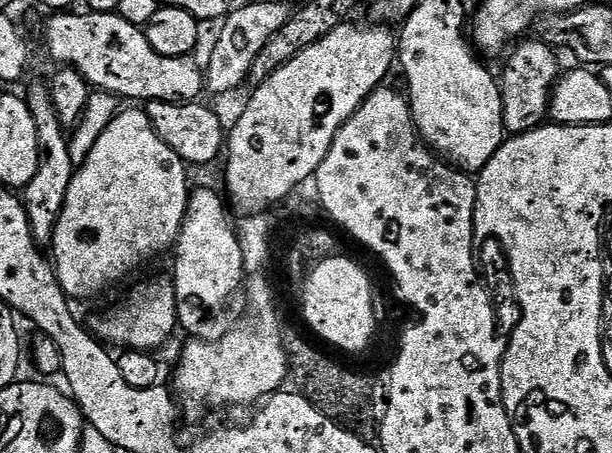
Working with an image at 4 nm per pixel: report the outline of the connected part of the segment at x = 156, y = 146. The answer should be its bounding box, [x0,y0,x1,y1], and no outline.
[52,106,192,297]

